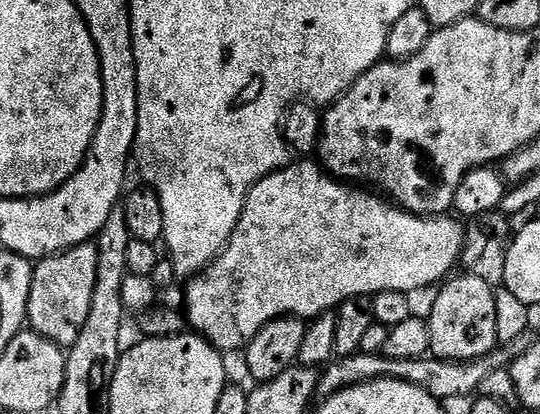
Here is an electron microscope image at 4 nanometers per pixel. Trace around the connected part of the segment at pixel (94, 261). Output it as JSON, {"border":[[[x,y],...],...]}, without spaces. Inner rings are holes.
{"border":[[[95,244],[75,245],[55,257],[45,257],[35,262],[32,270],[32,286],[28,300],[28,320],[31,332],[50,339],[61,347],[71,347],[82,335],[86,319],[90,316],[90,299],[94,299],[94,279],[98,279],[98,251]]]}

